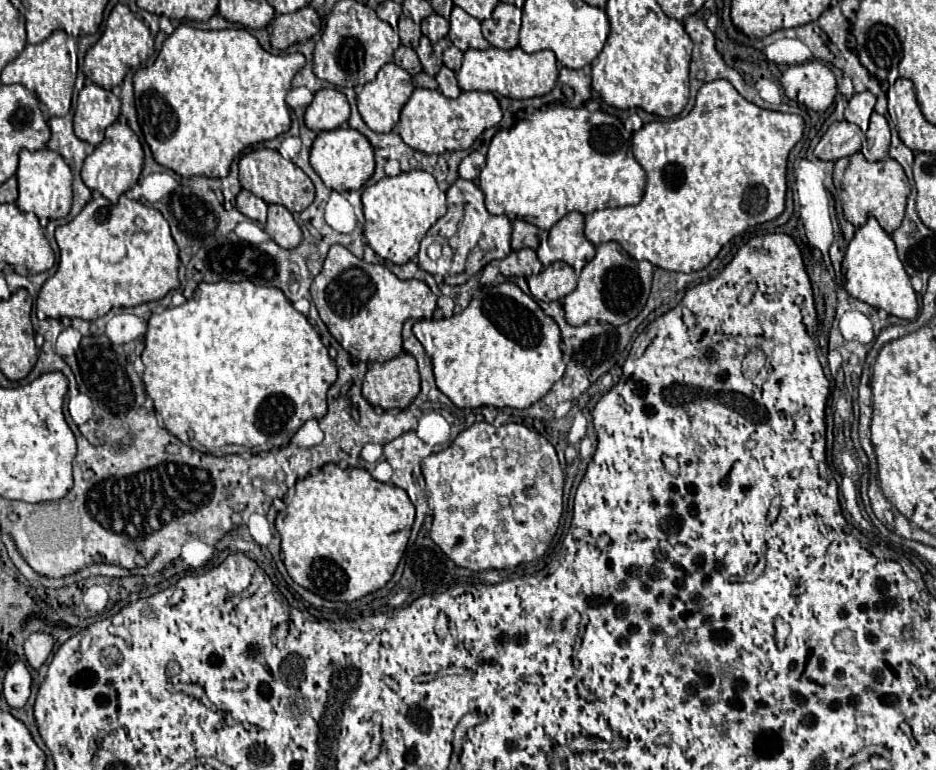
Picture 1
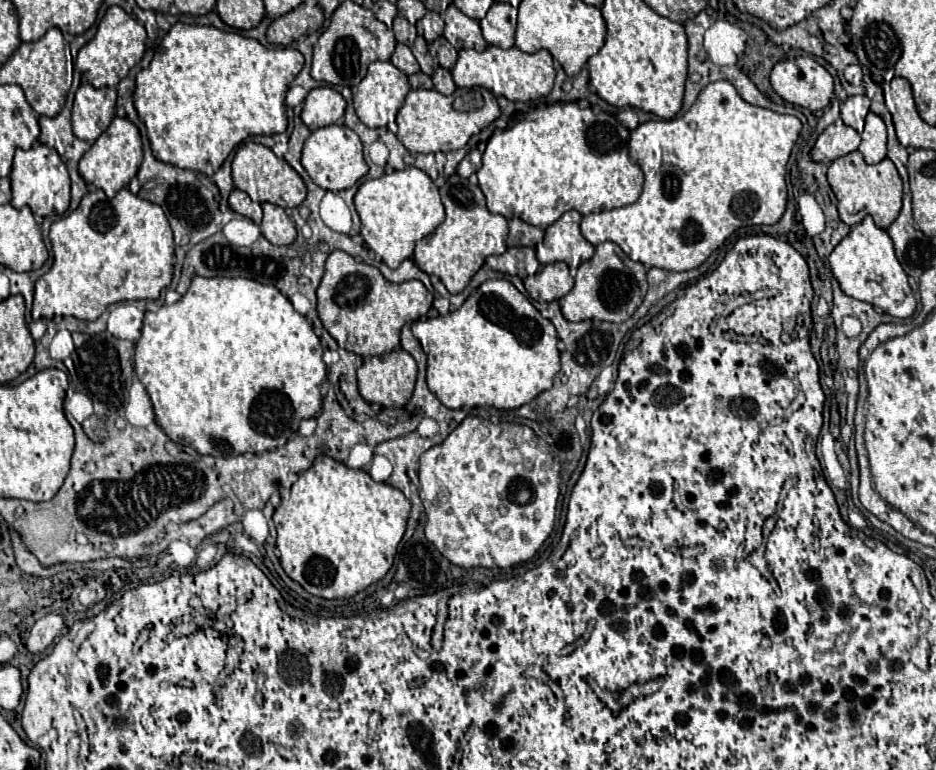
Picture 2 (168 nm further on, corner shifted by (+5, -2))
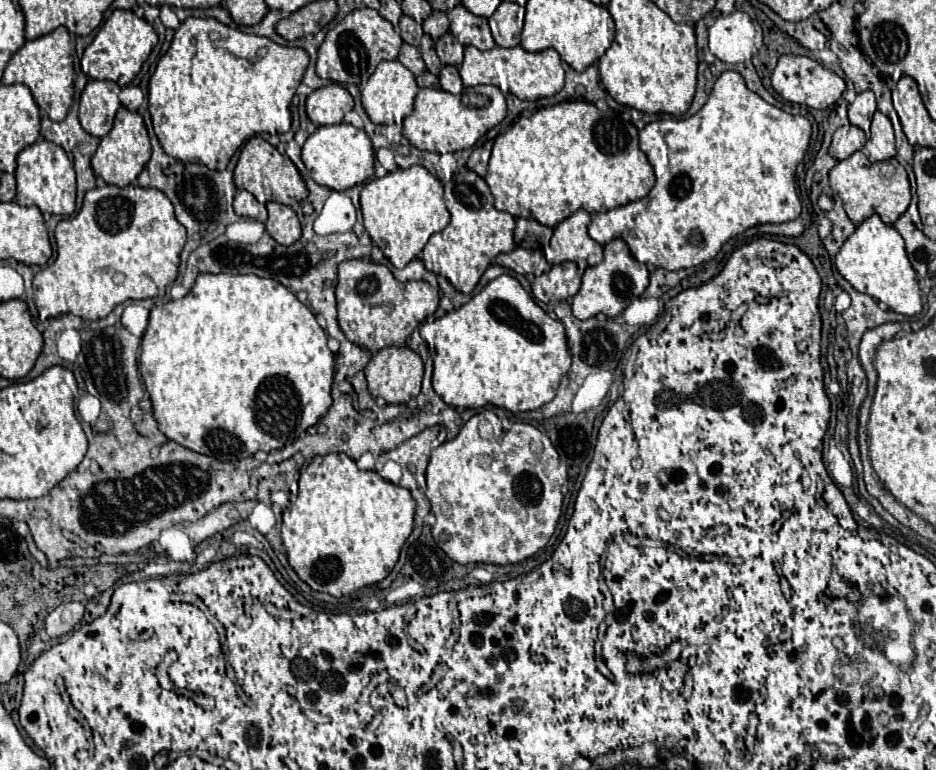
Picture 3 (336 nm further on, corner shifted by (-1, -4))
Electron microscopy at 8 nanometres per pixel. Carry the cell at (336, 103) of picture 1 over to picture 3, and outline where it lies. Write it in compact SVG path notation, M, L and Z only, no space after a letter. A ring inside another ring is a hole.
M330 83L312 91L306 99L306 113L316 125L342 123L344 115L354 107L352 95L338 83Z

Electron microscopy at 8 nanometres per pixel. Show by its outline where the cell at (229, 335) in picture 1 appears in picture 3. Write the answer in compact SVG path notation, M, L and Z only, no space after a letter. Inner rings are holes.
M200 273L196 277L194 287L190 293L178 301L168 301L164 305L156 305L150 309L148 327L144 331L142 343L140 343L140 375L142 383L150 395L152 403L152 415L160 427L160 431L170 439L180 443L182 447L188 447L196 453L216 457L220 461L238 461L244 457L254 455L256 451L270 453L272 449L282 449L284 445L292 443L300 435L306 433L308 427L312 427L322 415L326 415L328 407L332 405L330 387L334 377L334 353L326 345L328 337L324 329L318 325L316 315L296 299L296 295L284 287L282 283L274 279L264 279L258 275L226 275L226 273Z

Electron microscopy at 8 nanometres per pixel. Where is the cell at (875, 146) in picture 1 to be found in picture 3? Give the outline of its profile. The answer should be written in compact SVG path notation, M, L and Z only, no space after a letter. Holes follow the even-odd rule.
M880 111L874 113L872 117L872 131L870 131L870 139L866 141L862 153L872 161L886 161L892 159L896 155L896 145L894 145L894 129L892 123L886 115L882 115Z

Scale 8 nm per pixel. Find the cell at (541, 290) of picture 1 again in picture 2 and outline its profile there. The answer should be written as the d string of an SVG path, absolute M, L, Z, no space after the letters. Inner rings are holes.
M558 261L558 263L546 265L536 275L526 277L524 287L534 301L550 303L550 301L562 299L574 287L574 279L568 271L568 265Z

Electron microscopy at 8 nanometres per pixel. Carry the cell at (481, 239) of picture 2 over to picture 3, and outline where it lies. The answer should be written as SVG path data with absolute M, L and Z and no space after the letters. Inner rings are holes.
M466 167L456 171L452 181L444 185L444 201L452 219L444 227L444 233L438 231L428 239L422 261L428 271L446 277L458 291L472 293L494 257L514 249L514 217L494 209L494 197L486 181Z

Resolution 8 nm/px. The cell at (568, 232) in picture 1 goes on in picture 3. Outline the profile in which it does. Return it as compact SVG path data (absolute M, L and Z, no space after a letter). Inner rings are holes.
M578 209L560 225L554 227L554 235L550 241L550 247L554 251L552 263L576 261L580 269L586 269L598 265L604 259L602 245L588 235L588 225L590 225L588 211Z

